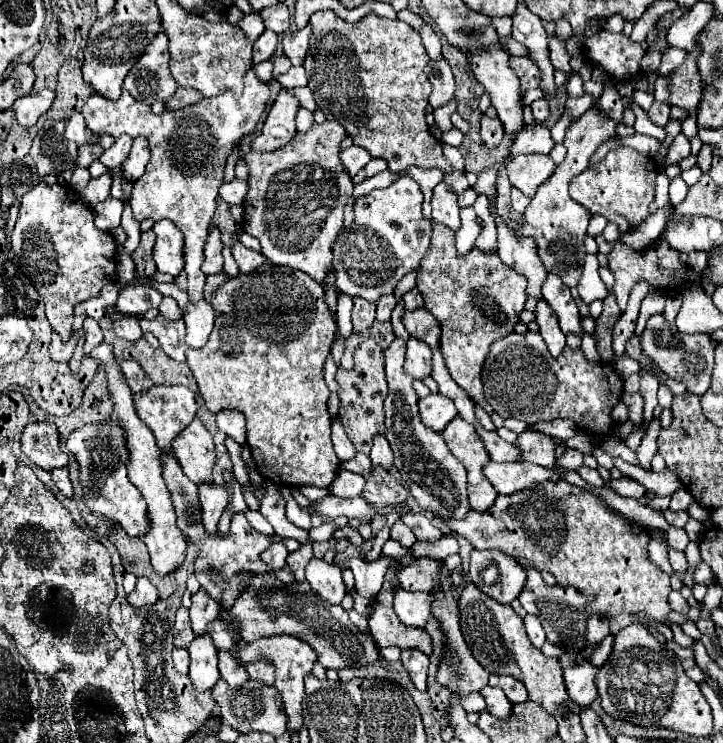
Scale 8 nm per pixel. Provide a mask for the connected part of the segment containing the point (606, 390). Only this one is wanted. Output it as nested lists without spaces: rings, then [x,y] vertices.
[[[510,333],[494,345],[490,345],[490,353],[482,365],[482,383],[484,383],[484,397],[494,407],[494,411],[508,419],[520,419],[524,423],[538,423],[538,421],[554,421],[554,419],[572,419],[580,431],[592,435],[594,439],[606,437],[614,427],[610,411],[622,397],[622,381],[612,365],[606,363],[588,363],[580,349],[572,351],[564,347],[558,357],[552,357],[546,349],[546,343],[538,333]]]

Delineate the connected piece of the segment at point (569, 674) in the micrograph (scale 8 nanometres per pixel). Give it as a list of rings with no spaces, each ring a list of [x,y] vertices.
[[[590,661],[568,667],[564,671],[564,685],[566,685],[568,697],[582,709],[586,709],[598,697],[594,675],[596,675],[596,667]]]

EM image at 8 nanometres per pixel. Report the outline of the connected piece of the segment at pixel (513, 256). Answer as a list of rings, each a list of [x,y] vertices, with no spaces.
[[[498,217],[498,257],[516,273],[522,273],[528,281],[526,293],[534,299],[542,299],[542,281],[546,281],[546,269],[536,255],[536,243],[532,239],[518,239]]]

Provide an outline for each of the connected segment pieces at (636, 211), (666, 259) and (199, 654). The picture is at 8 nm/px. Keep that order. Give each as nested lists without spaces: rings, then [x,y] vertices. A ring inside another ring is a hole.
[[[618,147],[609,151],[598,165],[590,165],[572,179],[570,197],[584,205],[592,215],[602,215],[610,223],[616,223],[620,233],[628,233],[650,217],[648,207],[654,201],[656,175],[654,159],[644,157],[632,147]]]
[[[622,241],[614,243],[614,249],[612,253],[608,255],[608,269],[614,273],[614,293],[616,293],[616,301],[618,301],[618,307],[624,311],[626,309],[626,303],[628,303],[628,295],[630,295],[630,289],[636,281],[640,279],[648,279],[656,289],[662,289],[662,291],[674,291],[672,287],[674,285],[674,273],[682,273],[682,267],[680,267],[680,253],[678,251],[672,251],[668,249],[668,245],[664,241],[656,241],[654,245],[650,245],[648,249],[644,251],[632,251],[630,247],[626,247]]]
[[[208,635],[196,637],[190,647],[190,679],[198,691],[208,691],[220,679],[218,673],[218,649]]]

